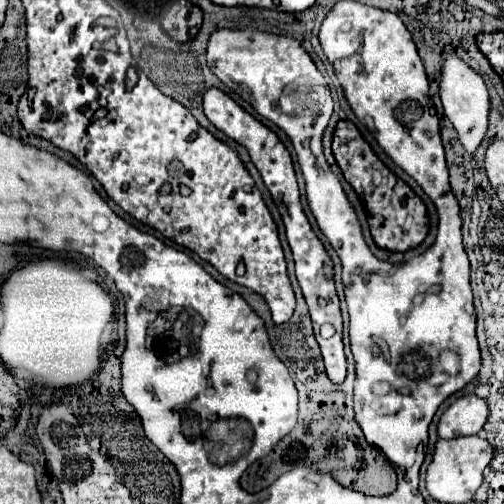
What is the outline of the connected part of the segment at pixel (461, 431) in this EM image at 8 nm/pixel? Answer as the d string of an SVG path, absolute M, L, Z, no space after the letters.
M467 394L457 398L439 418L439 438L457 438L479 434L487 420L487 400Z

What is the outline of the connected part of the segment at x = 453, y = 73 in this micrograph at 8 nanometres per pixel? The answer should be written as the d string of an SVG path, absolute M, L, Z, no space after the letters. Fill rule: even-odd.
M447 56L443 62L443 74L439 82L439 96L445 108L445 116L459 134L459 142L469 154L473 154L483 142L489 124L489 92L483 78L457 56Z

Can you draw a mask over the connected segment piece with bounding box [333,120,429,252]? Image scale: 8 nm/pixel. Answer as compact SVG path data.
M341 120L337 124L333 136L333 154L339 168L343 170L345 180L353 186L353 190L363 198L365 206L369 208L369 226L375 244L389 252L405 252L419 246L429 232L429 220L423 200L375 156L375 152L359 134L353 122Z

